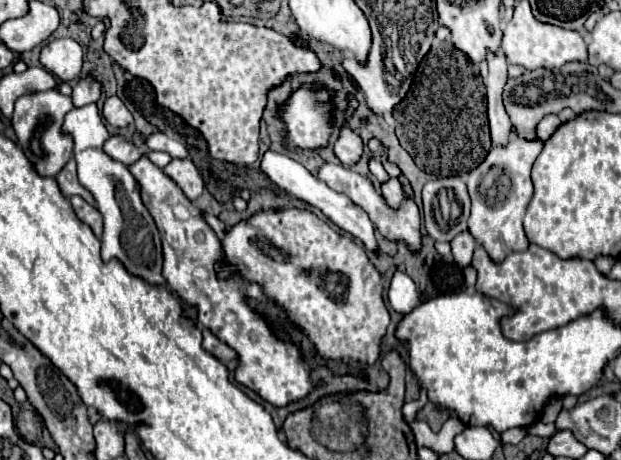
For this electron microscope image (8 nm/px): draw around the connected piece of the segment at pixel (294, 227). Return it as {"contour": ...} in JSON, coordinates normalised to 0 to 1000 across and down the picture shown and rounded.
{"contour":[[[454,454],[422,459],[399,480],[383,485],[364,502],[357,537],[367,563],[367,585],[383,589],[399,615],[419,611],[428,641],[444,646],[448,663],[461,672],[467,698],[473,698],[509,750],[515,776],[573,780],[583,789],[602,789],[612,776],[612,737],[628,702],[628,685],[615,650],[615,602],[596,572],[586,537],[573,533],[567,515],[541,507],[499,459]]]}

